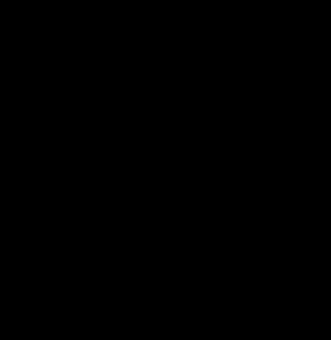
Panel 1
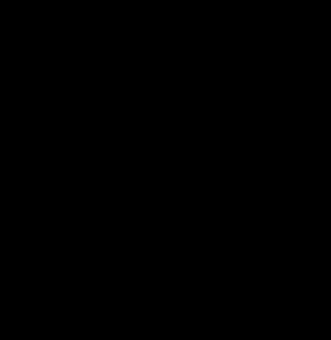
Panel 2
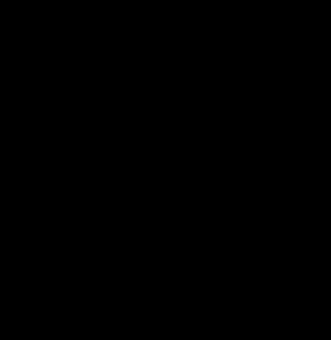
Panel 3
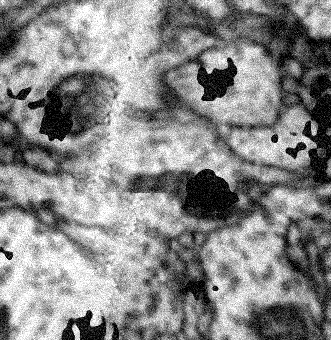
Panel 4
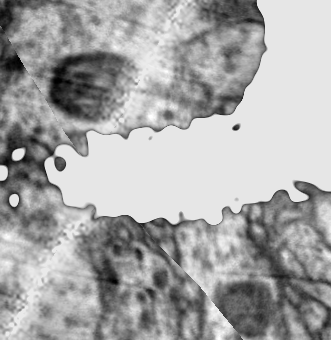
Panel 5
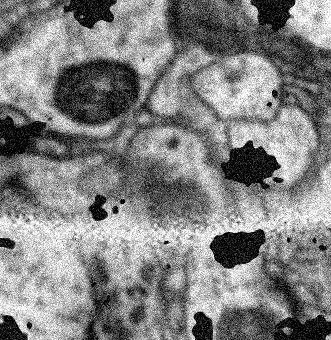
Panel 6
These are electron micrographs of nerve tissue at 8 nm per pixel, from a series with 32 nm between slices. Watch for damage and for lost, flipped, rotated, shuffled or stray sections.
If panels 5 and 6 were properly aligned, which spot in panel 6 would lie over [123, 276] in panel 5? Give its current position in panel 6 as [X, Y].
[112, 273]

